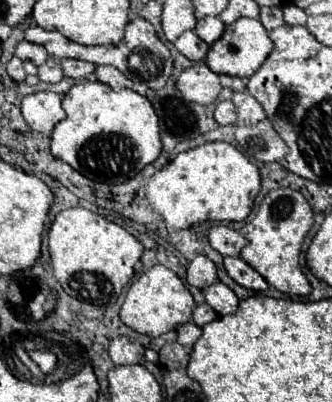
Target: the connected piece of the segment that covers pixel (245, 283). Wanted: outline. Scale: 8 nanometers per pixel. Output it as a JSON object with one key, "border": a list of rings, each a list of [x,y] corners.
{"border":[[[224,257],[224,265],[228,275],[242,287],[246,289],[254,289],[254,291],[266,291],[268,283],[266,279],[262,279],[262,275],[258,275],[258,271],[254,271],[254,267],[250,267],[242,257]]]}

